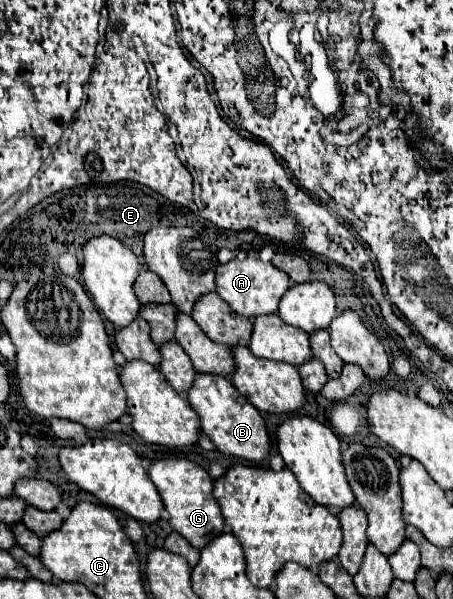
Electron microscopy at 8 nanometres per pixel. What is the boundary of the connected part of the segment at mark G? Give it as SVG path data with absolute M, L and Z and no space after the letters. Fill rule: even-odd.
M157 459L149 467L149 477L165 503L169 525L181 533L195 549L203 549L213 537L223 531L223 515L213 497L213 481L205 469L189 459Z

